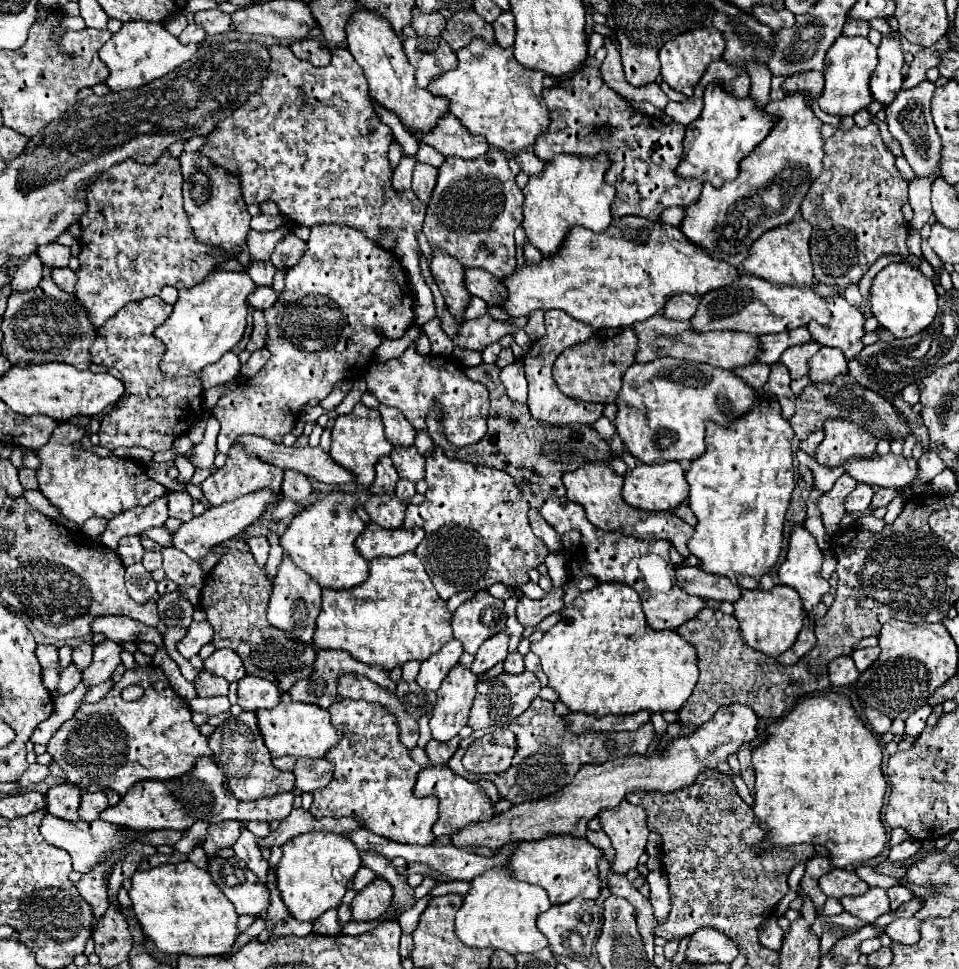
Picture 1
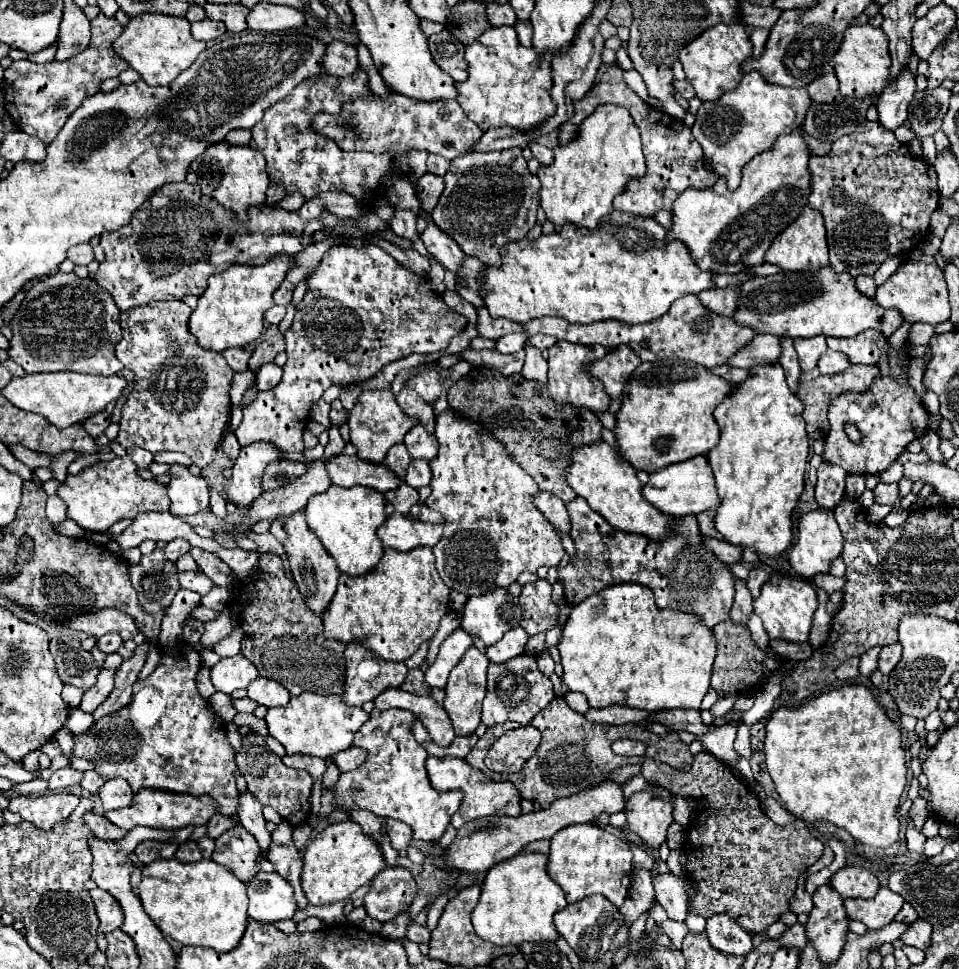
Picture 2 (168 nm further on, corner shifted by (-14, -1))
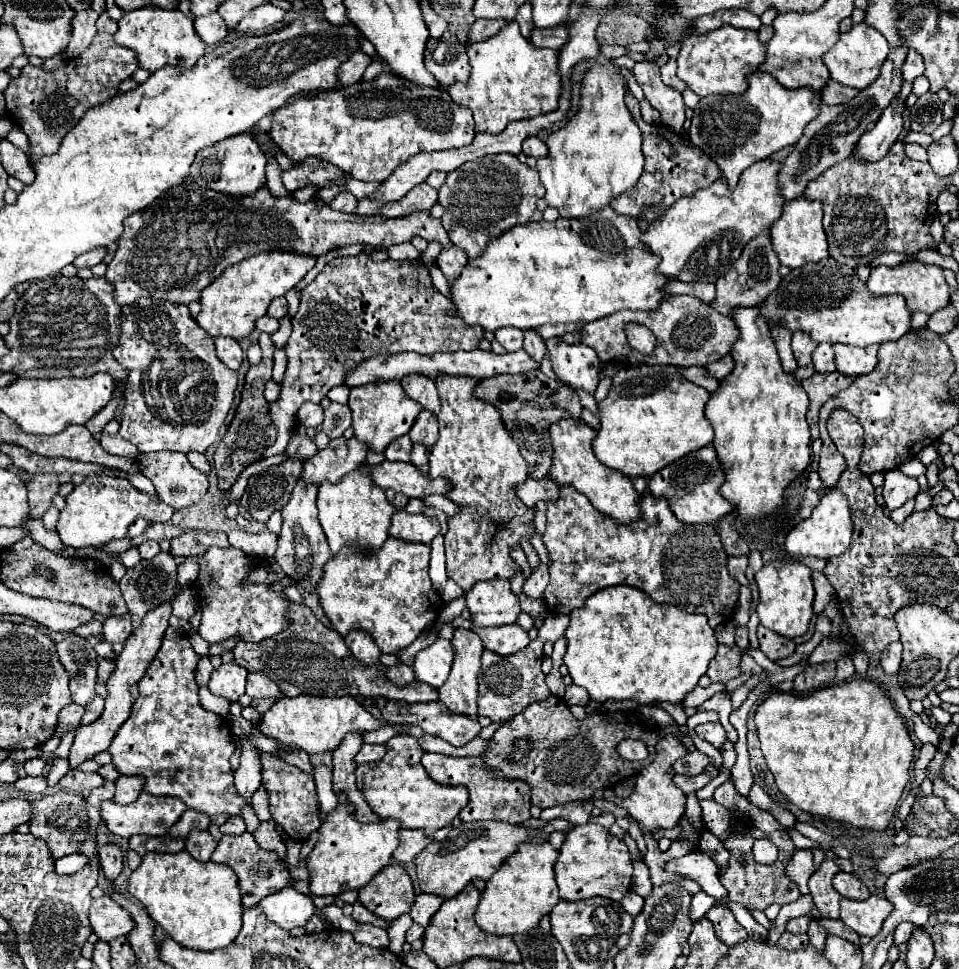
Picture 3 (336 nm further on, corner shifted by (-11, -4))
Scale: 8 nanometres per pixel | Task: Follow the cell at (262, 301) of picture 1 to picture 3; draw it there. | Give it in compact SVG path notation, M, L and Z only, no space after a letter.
M265 314L265 316L261 316L261 318L255 322L255 326L257 326L261 332L273 334L273 332L279 328L279 320L273 318L273 316L269 316L269 314Z

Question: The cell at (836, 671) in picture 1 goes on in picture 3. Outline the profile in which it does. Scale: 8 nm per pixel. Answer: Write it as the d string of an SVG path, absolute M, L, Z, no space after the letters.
M843 656L837 660L837 678L839 680L849 680L851 676L855 676L855 666L851 662L849 656Z

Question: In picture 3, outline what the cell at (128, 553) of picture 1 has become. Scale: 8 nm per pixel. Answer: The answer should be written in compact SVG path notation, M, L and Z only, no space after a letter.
M147 540L147 542L143 542L141 546L139 546L139 552L141 552L141 558L143 560L151 560L157 552L161 552L159 550L159 544L157 542L153 542L153 540Z

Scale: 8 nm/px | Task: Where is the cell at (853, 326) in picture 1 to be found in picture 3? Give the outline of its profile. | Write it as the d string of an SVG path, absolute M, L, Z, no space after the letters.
M833 344L835 350L835 364L841 374L847 376L861 376L875 368L877 364L877 350L879 346L873 344L869 348L857 348L857 346L845 346L845 344Z

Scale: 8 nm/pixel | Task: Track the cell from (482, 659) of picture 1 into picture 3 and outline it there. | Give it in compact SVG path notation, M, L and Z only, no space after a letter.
M511 624L505 628L473 628L473 630L481 636L485 650L491 650L499 656L517 654L531 642L527 632L517 624Z

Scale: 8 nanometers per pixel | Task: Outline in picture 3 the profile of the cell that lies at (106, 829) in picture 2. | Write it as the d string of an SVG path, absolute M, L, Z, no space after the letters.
M103 844L99 848L99 858L101 858L101 870L109 882L113 882L121 868L123 868L123 850L117 844Z

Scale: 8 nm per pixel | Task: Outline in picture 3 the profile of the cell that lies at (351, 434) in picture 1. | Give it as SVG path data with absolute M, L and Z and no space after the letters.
M399 382L365 384L351 388L349 408L353 412L353 432L355 438L365 442L371 452L383 452L395 438L407 434L423 410L415 400L409 400Z

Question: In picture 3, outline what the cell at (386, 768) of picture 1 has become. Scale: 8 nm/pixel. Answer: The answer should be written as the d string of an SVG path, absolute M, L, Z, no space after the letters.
M397 734L385 742L387 754L373 764L359 764L355 770L357 788L363 792L367 804L379 818L393 818L403 828L423 830L431 836L439 828L451 824L451 820L467 804L465 786L441 786L431 780L421 766L423 748L409 734Z

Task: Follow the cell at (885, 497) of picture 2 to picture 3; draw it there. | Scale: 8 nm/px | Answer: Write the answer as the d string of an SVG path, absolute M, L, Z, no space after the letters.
M893 468L885 472L885 484L883 484L883 500L887 510L895 510L903 506L907 500L915 498L919 492L919 484L915 478L905 476L901 470Z

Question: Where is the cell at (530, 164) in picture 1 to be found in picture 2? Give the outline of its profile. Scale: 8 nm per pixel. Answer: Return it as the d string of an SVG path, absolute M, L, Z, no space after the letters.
M532 141L528 147L530 147L532 155L534 155L542 165L550 165L550 163L552 163L552 157L554 157L552 149L548 149L548 147L544 147L544 145L536 143L536 141Z

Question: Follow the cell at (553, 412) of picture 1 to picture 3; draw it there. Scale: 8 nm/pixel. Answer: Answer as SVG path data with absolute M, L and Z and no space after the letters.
M549 338L547 350L557 380L561 380L565 386L573 390L585 390L589 394L595 392L599 384L601 360L597 352L593 352L593 348L569 346L559 342L557 338Z

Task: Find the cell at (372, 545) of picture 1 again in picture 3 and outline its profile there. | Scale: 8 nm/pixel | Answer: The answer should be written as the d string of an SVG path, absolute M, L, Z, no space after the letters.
M397 510L391 518L389 536L405 542L431 544L431 540L441 532L437 518L427 518L423 514L407 514Z

